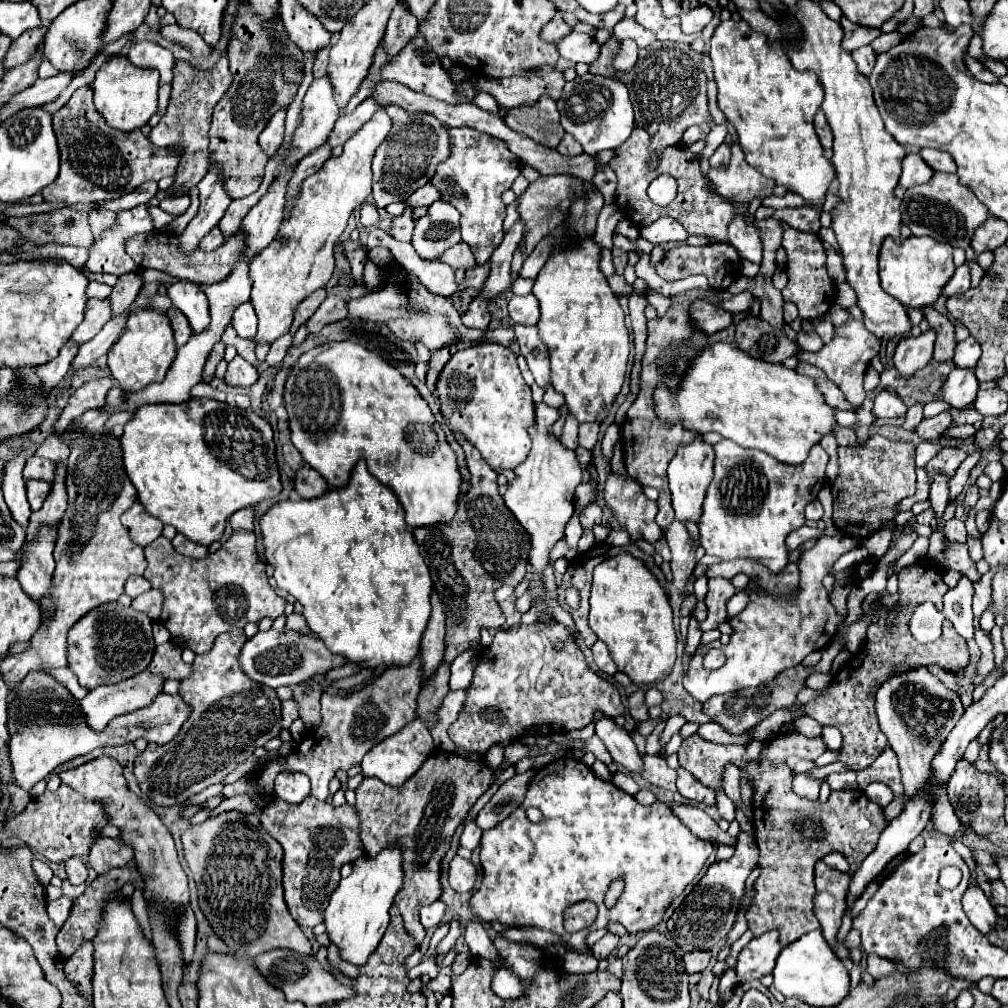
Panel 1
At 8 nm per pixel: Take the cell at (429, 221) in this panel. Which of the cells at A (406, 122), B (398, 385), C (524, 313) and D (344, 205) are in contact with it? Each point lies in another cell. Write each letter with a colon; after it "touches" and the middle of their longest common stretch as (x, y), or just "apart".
A: apart
B: apart
C: apart
D: apart

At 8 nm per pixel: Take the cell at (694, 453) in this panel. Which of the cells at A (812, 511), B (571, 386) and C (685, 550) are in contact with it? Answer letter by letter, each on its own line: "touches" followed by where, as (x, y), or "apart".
A: apart
B: apart
C: touches (680, 520)

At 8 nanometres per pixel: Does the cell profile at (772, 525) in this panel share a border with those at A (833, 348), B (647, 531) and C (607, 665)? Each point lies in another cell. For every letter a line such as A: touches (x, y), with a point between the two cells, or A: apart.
A: apart
B: apart
C: apart

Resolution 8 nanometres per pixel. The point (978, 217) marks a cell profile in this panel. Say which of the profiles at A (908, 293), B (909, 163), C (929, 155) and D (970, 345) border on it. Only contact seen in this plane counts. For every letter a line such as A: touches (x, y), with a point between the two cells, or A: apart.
A: touches (934, 238)
B: touches (921, 184)
C: touches (946, 172)
D: apart

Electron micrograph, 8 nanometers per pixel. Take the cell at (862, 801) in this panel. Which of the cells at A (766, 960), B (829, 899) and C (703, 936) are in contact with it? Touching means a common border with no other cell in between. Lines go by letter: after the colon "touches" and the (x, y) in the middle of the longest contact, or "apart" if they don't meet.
A: touches (778, 936)
B: touches (814, 894)
C: touches (758, 850)

